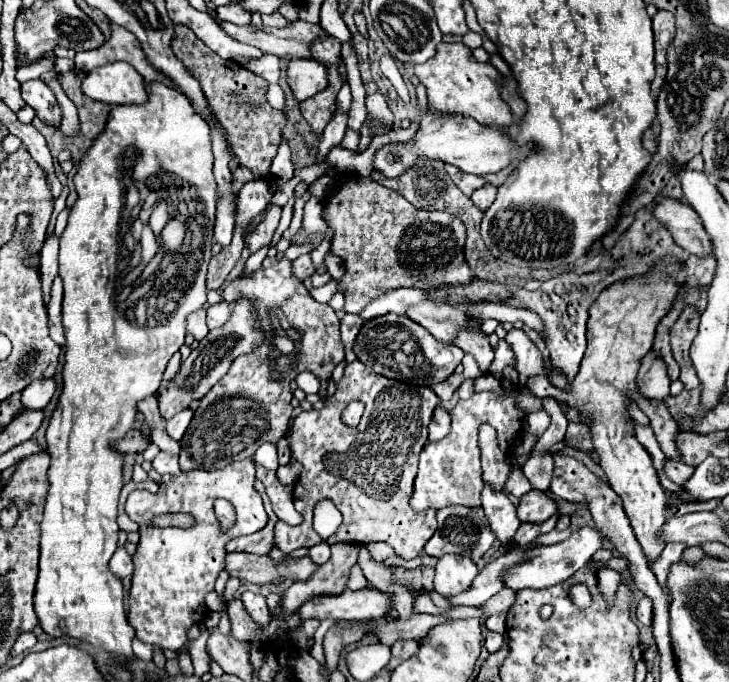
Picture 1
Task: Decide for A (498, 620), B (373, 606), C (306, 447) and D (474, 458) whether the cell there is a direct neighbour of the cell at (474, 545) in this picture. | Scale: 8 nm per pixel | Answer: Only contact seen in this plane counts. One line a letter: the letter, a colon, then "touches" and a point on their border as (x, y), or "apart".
A: apart
B: apart
C: touches (434, 531)
D: touches (459, 505)

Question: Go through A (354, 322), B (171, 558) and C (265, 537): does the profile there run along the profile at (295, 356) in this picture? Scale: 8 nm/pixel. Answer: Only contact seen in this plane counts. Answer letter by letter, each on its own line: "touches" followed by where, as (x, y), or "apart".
A: touches (341, 339)
B: touches (218, 468)
C: apart

